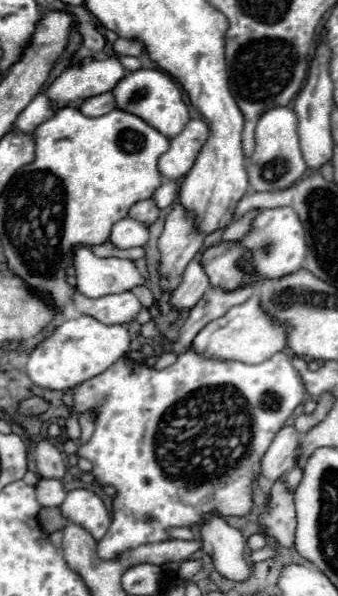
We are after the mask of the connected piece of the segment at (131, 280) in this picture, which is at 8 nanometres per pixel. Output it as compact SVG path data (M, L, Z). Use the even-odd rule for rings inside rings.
M87 246L75 252L75 278L77 290L87 298L121 294L145 282L133 260L97 258Z

